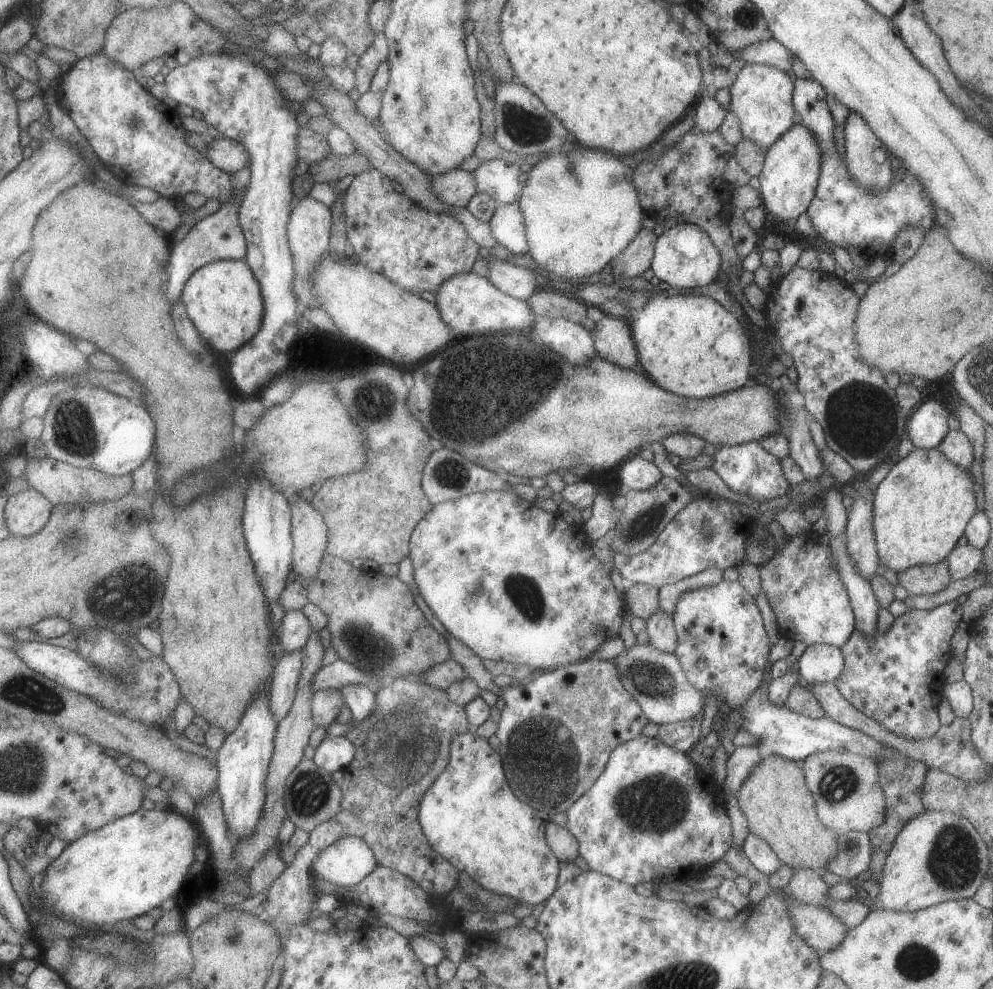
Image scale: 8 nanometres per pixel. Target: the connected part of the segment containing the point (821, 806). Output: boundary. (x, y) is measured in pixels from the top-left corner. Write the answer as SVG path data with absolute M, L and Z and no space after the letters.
M817 751L800 762L805 784L812 794L818 819L823 826L840 835L849 831L868 832L885 818L884 794L878 766L872 758L852 752Z

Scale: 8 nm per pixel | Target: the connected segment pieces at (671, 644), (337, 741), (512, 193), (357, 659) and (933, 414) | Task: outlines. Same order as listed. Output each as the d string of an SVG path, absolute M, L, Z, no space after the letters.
M657 607L645 621L648 634L647 644L654 646L657 650L671 653L676 647L676 632L672 617Z
M327 734L315 748L317 766L332 773L347 768L355 757L356 746L345 735Z
M503 159L482 161L473 171L479 193L490 194L499 204L519 203L524 186L519 165L510 165Z
M326 553L320 573L316 581L310 582L308 591L310 602L328 617L327 628L339 658L354 664L358 669L372 672L386 685L402 677L424 675L435 665L453 658L445 636L441 636L431 626L423 610L417 606L413 592L398 576L390 577L379 570L358 567L352 561Z
M928 400L906 421L906 434L914 448L935 448L947 434L947 417L950 411L946 405Z

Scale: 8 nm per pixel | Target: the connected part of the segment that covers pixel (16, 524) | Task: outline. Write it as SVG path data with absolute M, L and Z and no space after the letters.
M27 490L9 498L7 522L13 534L33 536L41 532L51 518L53 504L37 490Z

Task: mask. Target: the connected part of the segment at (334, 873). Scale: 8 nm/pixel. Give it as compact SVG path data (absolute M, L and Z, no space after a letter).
M343 837L329 845L310 869L311 877L342 887L365 880L379 864L368 842L361 837Z

